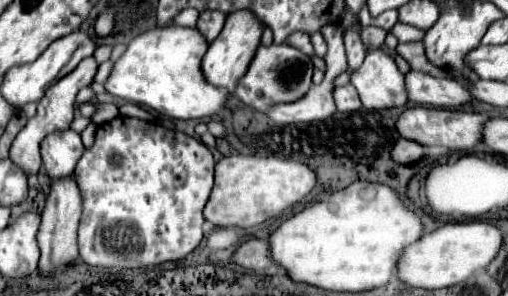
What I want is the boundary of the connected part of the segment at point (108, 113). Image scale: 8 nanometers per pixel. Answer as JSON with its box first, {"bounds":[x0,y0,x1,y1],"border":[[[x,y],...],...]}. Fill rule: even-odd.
{"bounds":[91,104,119,124],"border":[[[99,104],[99,110],[97,110],[97,114],[95,114],[91,120],[93,120],[95,124],[103,124],[103,122],[113,120],[115,116],[119,116],[115,104]]]}

